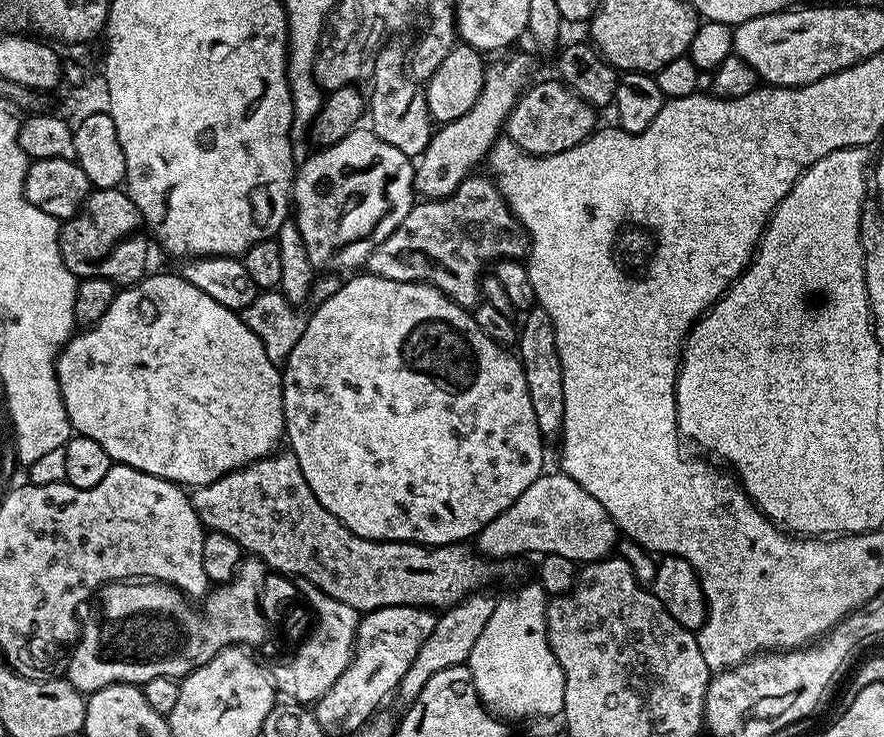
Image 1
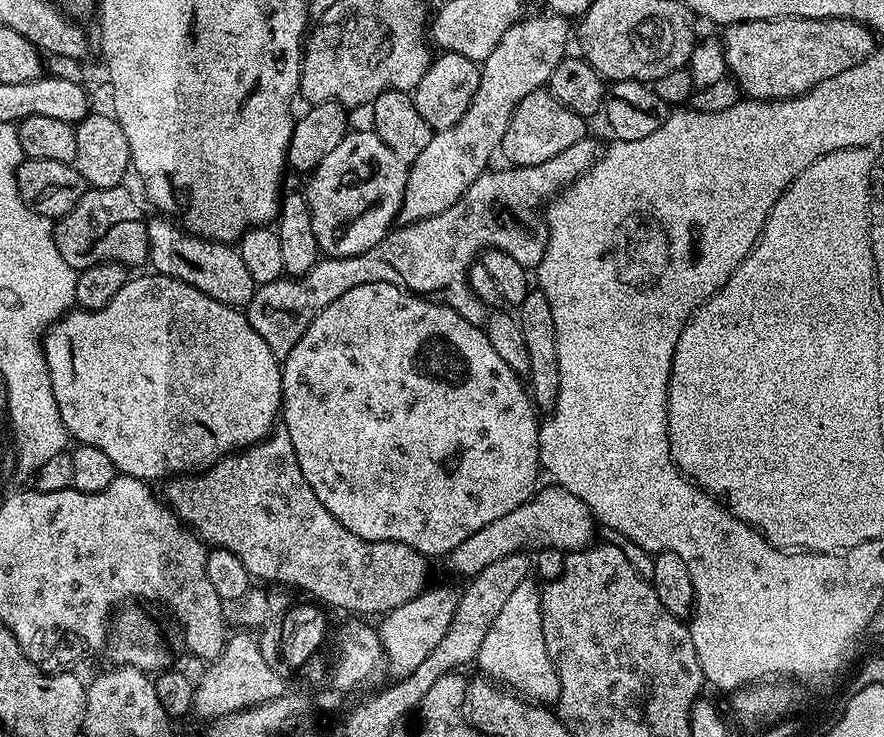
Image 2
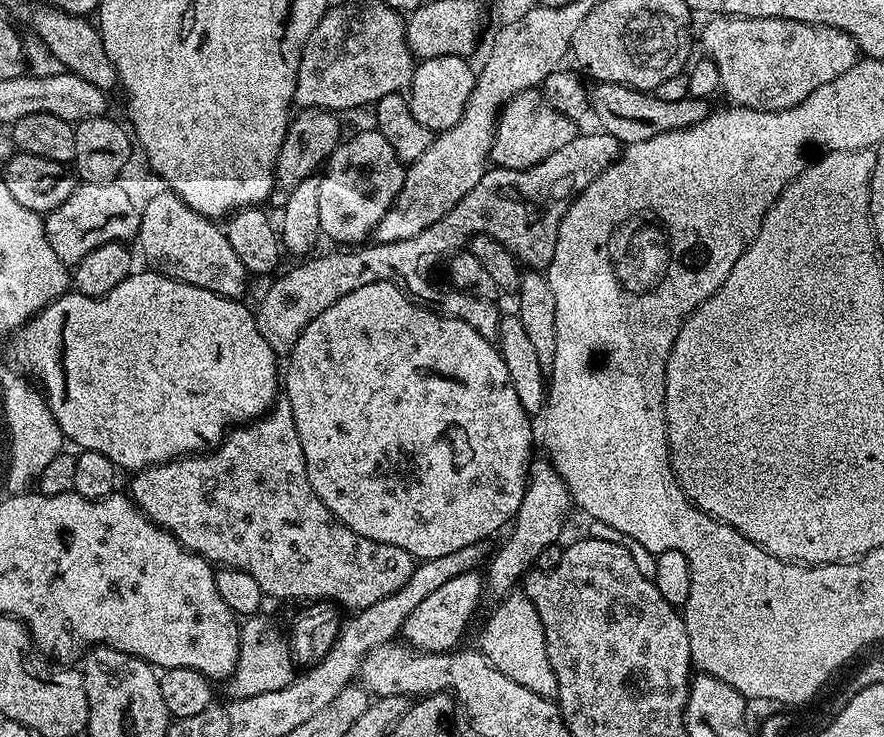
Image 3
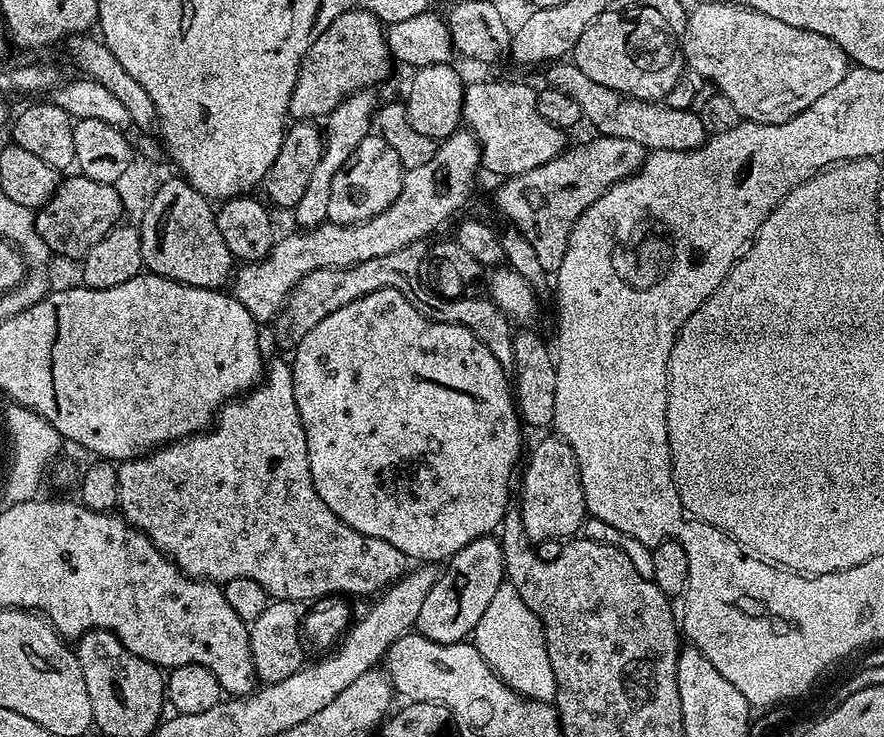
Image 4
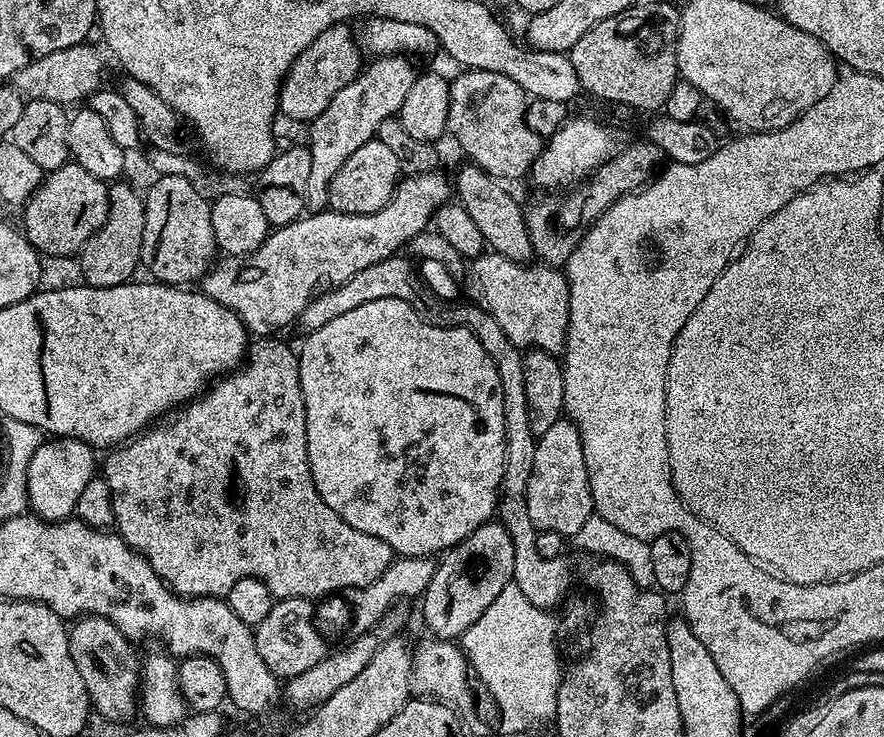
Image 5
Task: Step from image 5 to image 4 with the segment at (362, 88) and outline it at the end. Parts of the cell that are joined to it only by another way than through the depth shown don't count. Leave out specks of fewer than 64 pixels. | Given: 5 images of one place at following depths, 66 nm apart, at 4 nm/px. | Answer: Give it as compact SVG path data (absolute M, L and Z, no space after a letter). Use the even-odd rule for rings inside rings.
M365 90L356 92L352 96L345 96L344 101L323 121L324 149L322 150L322 158L319 159L318 167L314 169L314 175L311 176L310 183L306 185L306 191L302 194L302 198L298 198L296 203L294 215L296 215L295 227L297 229L317 228L319 224L328 220L330 182L334 182L334 174L338 174L338 170L346 162L346 158L370 135L370 129L373 127L378 100L375 100L372 95L371 91Z

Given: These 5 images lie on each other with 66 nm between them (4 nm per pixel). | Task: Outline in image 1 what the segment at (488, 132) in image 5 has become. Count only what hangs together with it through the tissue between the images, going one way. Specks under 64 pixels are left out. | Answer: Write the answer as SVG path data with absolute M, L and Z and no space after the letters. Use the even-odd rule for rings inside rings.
M559 79L535 84L521 95L508 115L507 137L515 142L521 152L527 152L529 156L553 156L578 146L597 131L597 109L570 91Z

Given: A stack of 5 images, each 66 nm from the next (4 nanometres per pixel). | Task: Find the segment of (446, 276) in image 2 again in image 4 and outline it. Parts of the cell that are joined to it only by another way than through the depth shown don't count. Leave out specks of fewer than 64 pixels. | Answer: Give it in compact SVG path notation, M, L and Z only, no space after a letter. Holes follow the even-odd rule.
M597 135L577 148L569 147L563 154L526 174L509 176L496 192L496 208L534 246L538 262L549 274L562 266L566 246L578 218L599 196L620 180L625 180L644 165L646 149L630 138ZM423 243L411 244L402 250L394 250L394 254L369 258L366 262L358 262L349 268L319 268L306 274L306 278L296 284L296 289L288 296L274 321L281 342L295 346L302 337L310 334L310 330L314 330L314 326L318 326L318 322L322 322L322 318L330 318L334 310L342 310L342 306L366 294L374 294L374 290L393 288L404 295L427 320L466 326L486 345L490 354L498 358L504 369L514 369L513 321L509 320L508 315L496 307L491 299L447 300L444 296L435 296L434 293L427 292L420 281L420 259L424 256L424 247Z

